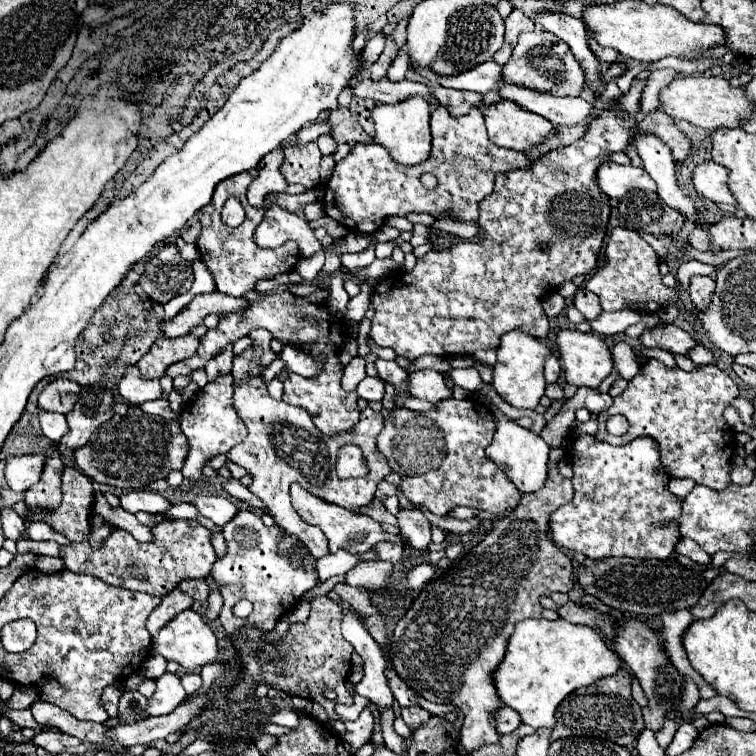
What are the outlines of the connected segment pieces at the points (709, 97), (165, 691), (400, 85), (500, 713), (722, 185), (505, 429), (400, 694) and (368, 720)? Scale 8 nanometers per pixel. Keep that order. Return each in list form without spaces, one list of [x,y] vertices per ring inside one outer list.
[[[679,76],[659,92],[659,110],[663,110],[673,120],[685,120],[711,132],[721,126],[739,128],[739,118],[751,116],[749,112],[755,108],[755,104],[747,100],[743,92],[743,88],[731,88],[729,80],[721,76]]]
[[[165,672],[155,682],[157,682],[157,688],[155,688],[155,694],[147,702],[145,716],[163,716],[163,714],[169,714],[169,712],[173,712],[187,698],[187,694],[185,694],[185,690],[183,690],[177,674]]]
[[[365,78],[363,82],[359,82],[357,86],[351,88],[353,96],[361,96],[361,98],[371,98],[377,104],[395,104],[405,100],[405,96],[423,96],[425,100],[429,100],[431,92],[425,84],[419,82],[409,82],[409,80],[401,80],[401,82],[393,82],[389,78],[381,78],[381,80],[371,80]]]
[[[501,706],[501,708],[495,712],[493,720],[495,720],[495,728],[497,728],[499,734],[509,734],[509,732],[517,730],[519,724],[521,724],[519,714],[517,714],[513,708],[507,708],[507,706]]]
[[[707,160],[693,170],[693,186],[701,196],[705,196],[715,204],[725,202],[735,206],[735,198],[727,188],[727,176],[729,176],[729,170],[725,166],[713,160]]]
[[[495,410],[493,412],[497,418],[497,432],[493,436],[493,442],[485,448],[487,450],[487,458],[491,462],[497,464],[497,468],[509,476],[509,480],[515,484],[515,488],[521,494],[529,494],[529,492],[537,492],[539,488],[543,488],[545,480],[547,480],[547,460],[549,460],[549,446],[541,440],[541,436],[533,434],[527,428],[517,426],[513,420],[509,420],[503,412]]]
[[[387,670],[387,680],[389,680],[389,688],[391,692],[395,694],[395,700],[401,704],[401,706],[415,706],[415,692],[391,670]]]
[[[371,710],[369,714],[359,714],[357,720],[353,722],[345,722],[347,726],[347,736],[345,736],[345,742],[349,744],[347,750],[351,754],[355,754],[361,744],[369,742],[371,740],[371,734],[373,734],[373,716],[371,716]]]

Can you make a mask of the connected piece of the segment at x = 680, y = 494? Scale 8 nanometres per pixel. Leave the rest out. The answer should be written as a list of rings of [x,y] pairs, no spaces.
[[[679,478],[679,480],[669,480],[669,484],[667,484],[667,490],[673,494],[673,496],[677,496],[677,498],[685,498],[691,490],[693,490],[693,486],[695,486],[695,482],[693,480],[687,480],[687,478]]]

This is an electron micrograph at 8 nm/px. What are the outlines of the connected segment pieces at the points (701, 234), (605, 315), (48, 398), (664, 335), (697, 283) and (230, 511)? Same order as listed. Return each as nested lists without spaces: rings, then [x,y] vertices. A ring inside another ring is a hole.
[[[697,226],[691,236],[689,236],[689,244],[697,250],[703,250],[703,252],[711,252],[711,248],[707,248],[707,228],[705,226]]]
[[[615,310],[615,312],[601,312],[595,320],[589,322],[593,332],[602,336],[613,336],[624,332],[631,324],[637,324],[643,316],[631,310]]]
[[[55,378],[39,394],[39,408],[65,414],[71,406],[75,406],[75,398],[79,396],[79,392],[81,386],[77,382],[71,382],[67,378]]]
[[[659,324],[659,326],[647,328],[639,336],[639,340],[647,348],[663,348],[671,354],[687,354],[695,346],[693,338],[675,324]]]
[[[693,276],[691,286],[689,286],[689,296],[691,302],[699,308],[705,308],[711,302],[711,292],[715,290],[715,280],[709,276]]]
[[[195,496],[193,504],[199,510],[199,514],[207,516],[217,526],[227,524],[227,520],[231,520],[231,516],[235,516],[237,512],[237,506],[233,504],[233,500],[223,496]]]

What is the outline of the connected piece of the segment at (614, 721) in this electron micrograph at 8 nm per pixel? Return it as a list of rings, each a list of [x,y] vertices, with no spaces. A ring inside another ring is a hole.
[[[619,668],[615,676],[601,678],[595,684],[571,692],[559,704],[555,712],[555,720],[557,724],[551,732],[551,740],[559,740],[567,736],[591,736],[591,738],[611,740],[621,746],[629,746],[637,740],[637,736],[645,728],[641,708],[631,696],[631,678],[625,668]]]

